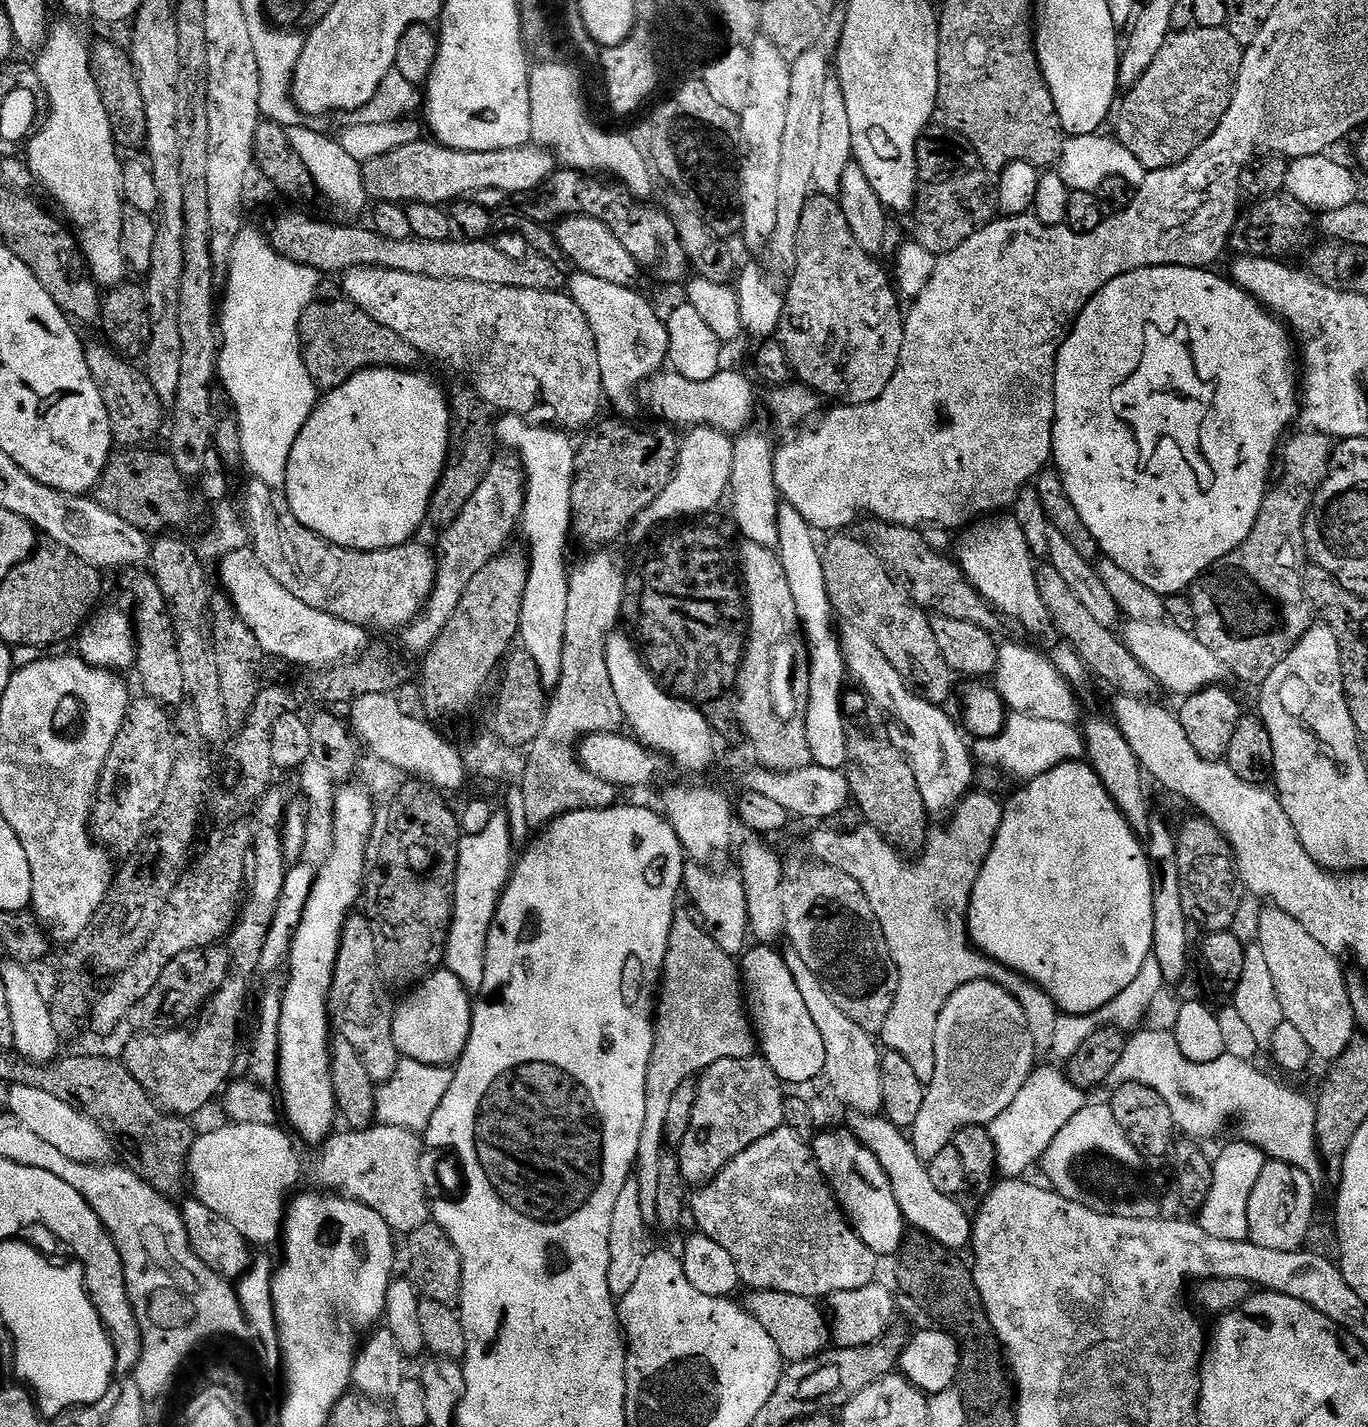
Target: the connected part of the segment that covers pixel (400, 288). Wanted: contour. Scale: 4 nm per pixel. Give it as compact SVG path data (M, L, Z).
M351 268L343 273L342 292L363 312L370 314L374 322L406 338L410 346L420 351L421 357L433 356L449 364L454 371L461 372L469 380L465 381L472 391L497 413L528 418L539 406L540 399L544 399L553 412L551 423L568 434L579 428L591 429L601 415L600 403L603 405L606 397L594 330L590 330L590 322L583 310L573 302L571 295L563 291L499 288L402 274L400 270Z

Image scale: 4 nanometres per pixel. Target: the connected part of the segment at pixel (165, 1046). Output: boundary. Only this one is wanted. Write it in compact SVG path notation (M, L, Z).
M272 786L258 801L256 816L260 821L254 824L254 839L252 841L252 852L254 855L250 860L250 879L246 884L246 895L242 900L242 907L238 913L238 919L232 926L232 931L226 937L226 948L230 953L230 971L226 979L220 985L220 989L210 997L204 1005L203 1015L208 1015L208 1024L196 1028L193 1032L187 1032L187 1027L180 1026L175 1030L157 1030L147 1034L132 1034L128 1045L124 1048L122 1063L130 1070L130 1074L136 1081L149 1092L164 1109L174 1116L181 1118L192 1118L195 1112L200 1112L212 1099L219 1097L225 1091L232 1075L232 1067L236 1064L236 1027L244 1016L244 1003L248 1000L248 983L252 975L260 968L263 943L266 942L268 927L274 922L274 914L278 908L279 895L282 894L284 876L286 873L286 861L284 858L284 817L288 811L290 797L278 786Z

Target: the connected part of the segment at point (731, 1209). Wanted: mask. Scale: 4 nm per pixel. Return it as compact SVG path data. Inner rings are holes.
M782 1127L774 1130L774 1134L766 1134L766 1138L754 1142L754 1146L750 1146L745 1152L738 1154L738 1158L730 1161L709 1184L703 1185L697 1192L700 1193L696 1197L693 1195L690 1200L690 1216L692 1214L696 1219L697 1226L700 1227L697 1228L699 1235L714 1238L714 1242L718 1242L718 1246L722 1246L722 1250L726 1250L726 1254L730 1254L730 1258L734 1258L734 1266L740 1275L741 1285L747 1286L749 1284L747 1286L749 1289L757 1292L774 1290L782 1294L798 1294L807 1300L819 1301L820 1296L831 1298L833 1294L842 1290L862 1290L877 1279L877 1256L869 1250L866 1242L862 1242L862 1238L858 1238L858 1234L848 1223L843 1210L836 1203L836 1196L820 1173L820 1167L816 1165L816 1158L812 1155L811 1147L806 1143L805 1137L799 1136L794 1130Z

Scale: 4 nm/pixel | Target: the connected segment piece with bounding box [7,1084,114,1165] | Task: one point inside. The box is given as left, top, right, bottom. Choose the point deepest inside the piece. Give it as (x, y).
(76, 1137)

